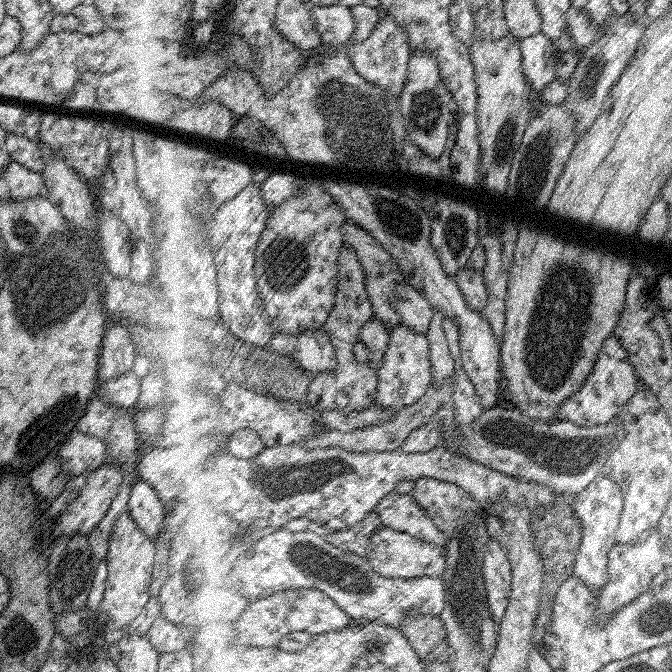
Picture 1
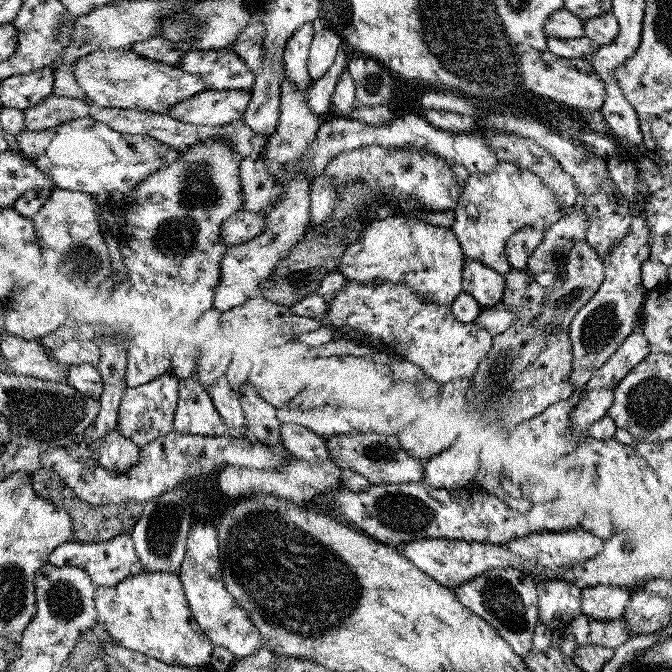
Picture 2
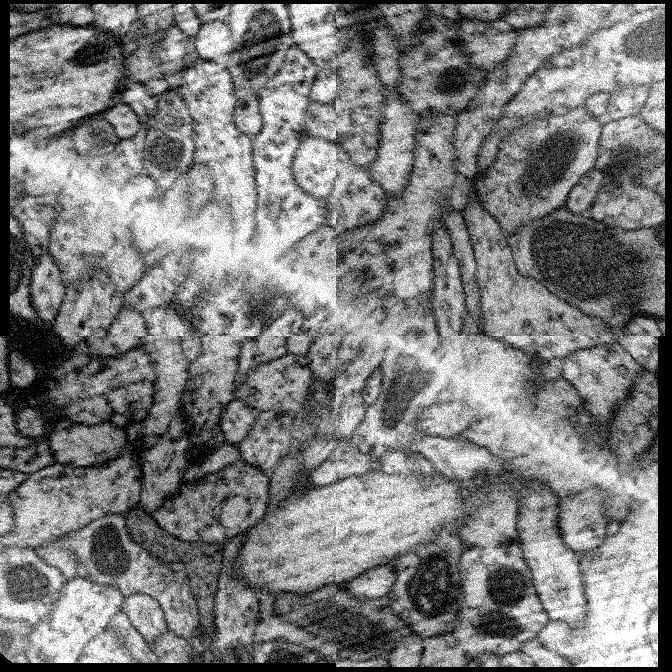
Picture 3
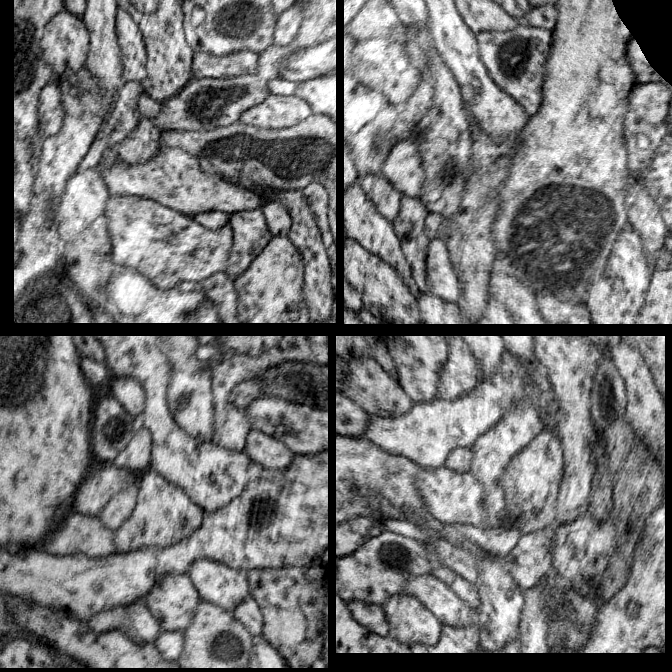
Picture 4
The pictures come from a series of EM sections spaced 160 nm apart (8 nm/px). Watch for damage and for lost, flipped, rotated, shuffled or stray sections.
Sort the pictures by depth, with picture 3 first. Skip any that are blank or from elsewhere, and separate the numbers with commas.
3, 1, 2, 4

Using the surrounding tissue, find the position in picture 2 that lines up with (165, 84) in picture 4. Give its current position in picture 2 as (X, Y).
(641, 308)

